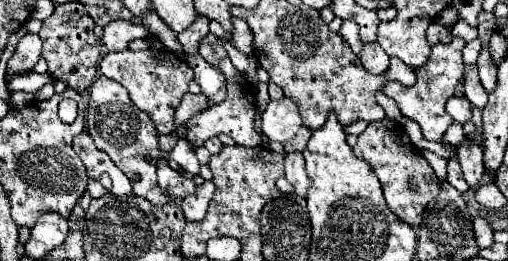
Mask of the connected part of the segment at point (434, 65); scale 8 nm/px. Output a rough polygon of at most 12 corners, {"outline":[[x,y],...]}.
{"outline":[[464,41],[432,47],[416,85],[384,93],[426,139],[444,143],[444,103],[464,77]]}

